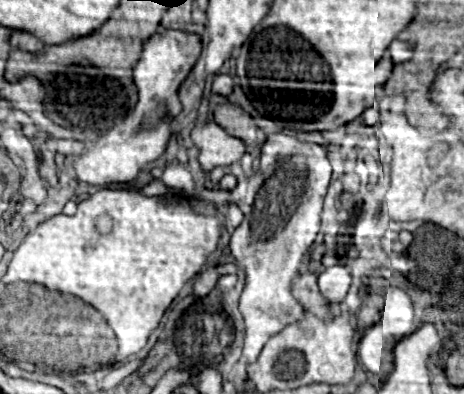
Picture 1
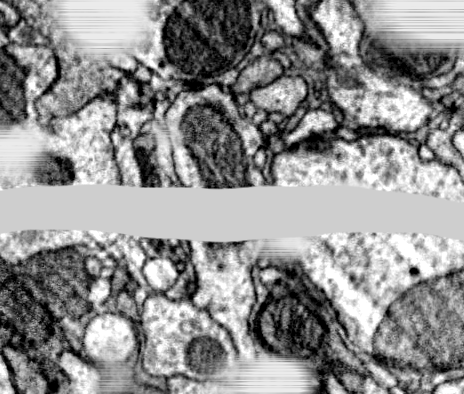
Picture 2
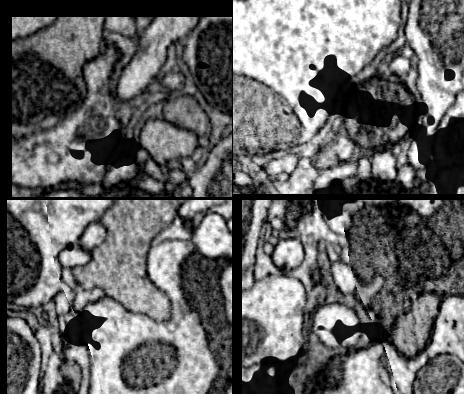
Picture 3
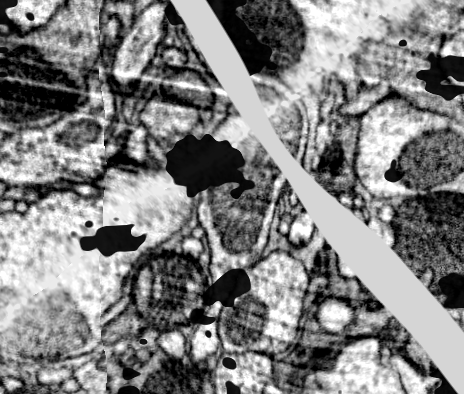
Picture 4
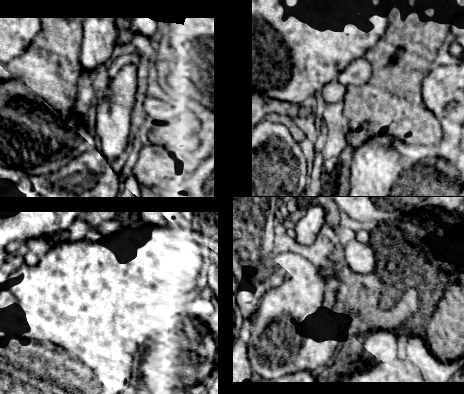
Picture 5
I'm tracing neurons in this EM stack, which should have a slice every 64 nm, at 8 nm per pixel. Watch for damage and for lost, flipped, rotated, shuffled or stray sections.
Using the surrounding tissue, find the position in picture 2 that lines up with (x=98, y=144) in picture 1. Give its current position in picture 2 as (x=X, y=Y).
(x=398, y=93)

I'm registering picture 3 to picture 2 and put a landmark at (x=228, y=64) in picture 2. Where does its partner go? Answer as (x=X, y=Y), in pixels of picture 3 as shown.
(x=216, y=106)

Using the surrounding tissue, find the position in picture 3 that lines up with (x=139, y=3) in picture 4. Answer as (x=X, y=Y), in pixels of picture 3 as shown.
(x=138, y=30)

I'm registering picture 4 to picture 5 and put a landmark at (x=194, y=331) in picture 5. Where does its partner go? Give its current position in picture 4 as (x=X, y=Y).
(x=187, y=270)

